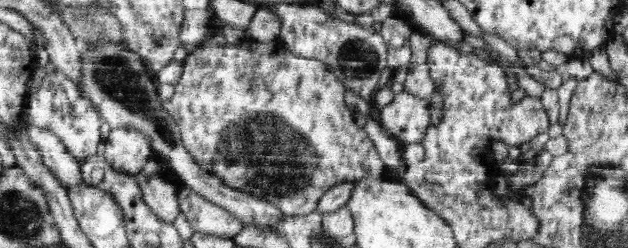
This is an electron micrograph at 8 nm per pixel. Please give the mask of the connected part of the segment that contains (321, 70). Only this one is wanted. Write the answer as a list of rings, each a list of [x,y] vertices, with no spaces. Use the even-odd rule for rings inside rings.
[[[271,40],[271,43],[243,43],[235,44],[235,47],[209,47],[209,42],[201,45],[192,54],[187,55],[181,66],[181,75],[177,79],[174,93],[171,99],[161,101],[161,108],[166,115],[177,125],[187,154],[194,159],[203,170],[207,170],[213,177],[221,180],[226,187],[245,193],[258,201],[265,201],[278,207],[287,215],[307,215],[315,210],[315,203],[329,190],[337,185],[353,185],[362,176],[382,177],[386,166],[379,158],[376,148],[369,139],[368,134],[357,127],[355,123],[355,111],[346,100],[348,89],[334,72],[322,61],[302,57],[293,53],[286,43]]]

